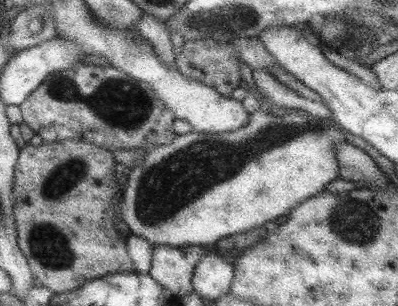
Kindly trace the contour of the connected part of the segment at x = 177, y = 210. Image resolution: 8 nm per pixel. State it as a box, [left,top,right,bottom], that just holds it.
[123,110,347,247]

